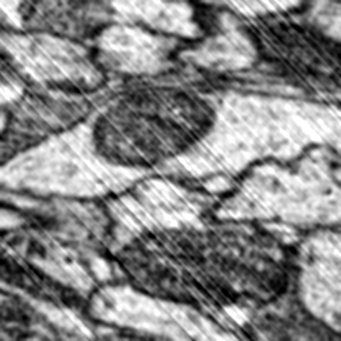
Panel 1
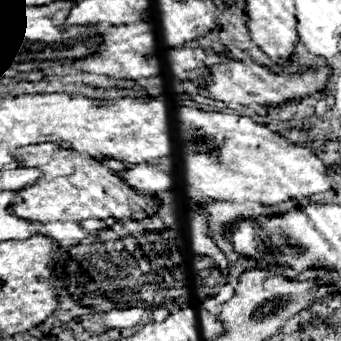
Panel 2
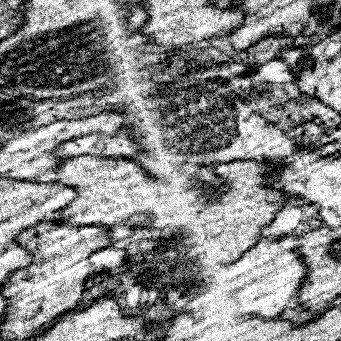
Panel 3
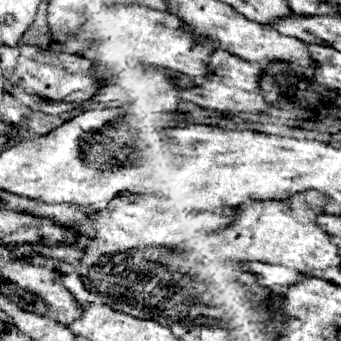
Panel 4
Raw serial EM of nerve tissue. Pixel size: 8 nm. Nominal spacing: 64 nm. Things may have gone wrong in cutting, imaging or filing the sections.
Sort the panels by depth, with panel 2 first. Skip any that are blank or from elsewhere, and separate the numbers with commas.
2, 4, 1, 3

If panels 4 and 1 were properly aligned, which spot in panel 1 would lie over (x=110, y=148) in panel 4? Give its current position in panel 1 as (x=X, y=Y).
(x=134, y=136)

